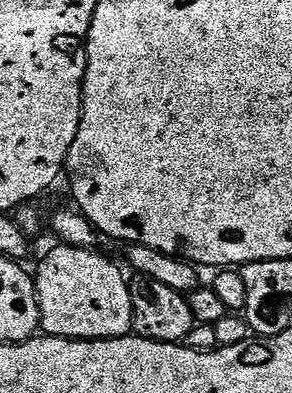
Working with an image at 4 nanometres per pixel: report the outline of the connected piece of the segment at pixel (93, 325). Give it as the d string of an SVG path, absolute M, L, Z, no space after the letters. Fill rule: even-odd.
M54 245L54 250L35 269L37 303L41 313L40 329L51 338L78 338L84 342L100 338L124 338L133 329L131 292L126 271L116 266L109 258L96 254L96 249Z

